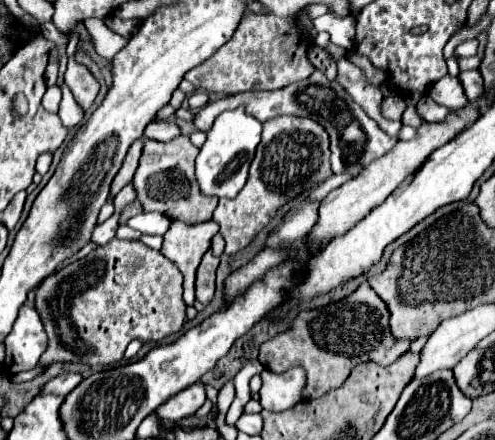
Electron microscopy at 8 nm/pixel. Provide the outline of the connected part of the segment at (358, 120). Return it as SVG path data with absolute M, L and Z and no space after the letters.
M315 69L309 79L291 83L281 89L243 91L243 93L219 97L217 101L207 103L205 107L201 107L195 113L193 125L199 131L207 133L211 129L215 117L219 117L219 113L223 113L227 109L237 109L239 105L243 105L247 109L247 113L255 115L255 119L261 123L265 123L273 117L279 117L279 115L309 117L317 123L321 123L331 137L331 169L333 169L333 173L349 173L351 177L357 177L371 161L383 157L395 145L393 137L387 137L387 133L383 133L379 129L379 125L375 121L371 121L371 117L367 117L367 113L363 109L359 109L359 105L355 105L355 101L351 101L351 95L345 89L337 81L329 81L325 77L325 73L319 69Z

